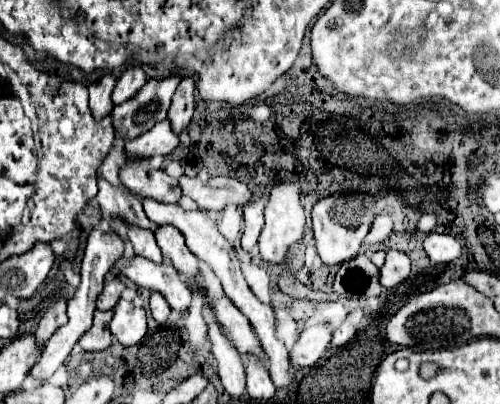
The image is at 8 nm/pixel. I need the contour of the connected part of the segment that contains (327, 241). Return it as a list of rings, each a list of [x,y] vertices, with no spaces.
[[[340,194],[340,196],[330,196],[326,200],[320,200],[314,204],[312,210],[312,224],[314,224],[314,238],[318,246],[318,254],[324,264],[334,266],[340,262],[350,260],[354,254],[358,254],[360,244],[364,236],[370,230],[372,224],[372,206],[374,198],[370,196],[360,196],[360,194]]]

